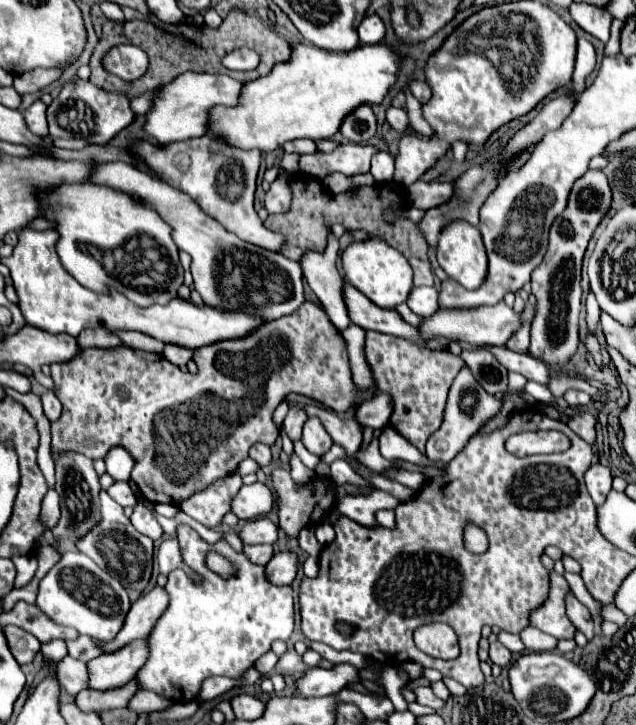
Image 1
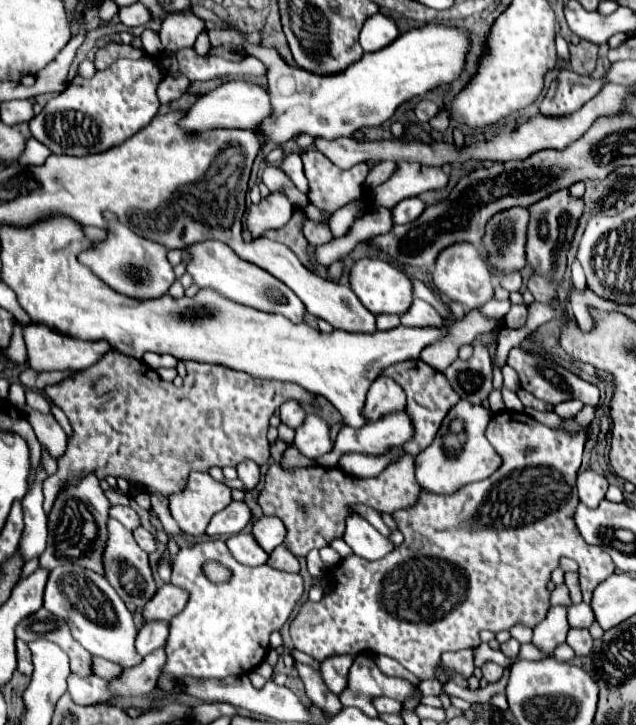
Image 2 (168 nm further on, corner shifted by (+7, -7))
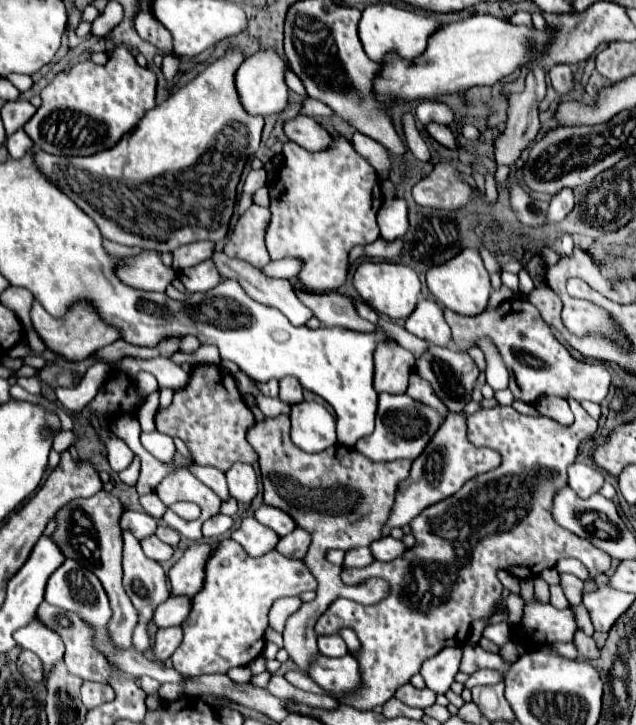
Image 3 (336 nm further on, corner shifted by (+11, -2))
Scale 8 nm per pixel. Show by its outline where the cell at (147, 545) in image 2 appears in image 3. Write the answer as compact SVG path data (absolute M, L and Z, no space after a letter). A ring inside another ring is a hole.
M157 536L143 538L141 546L143 546L143 552L153 560L169 560L171 554L173 554L173 548L169 544L161 542Z

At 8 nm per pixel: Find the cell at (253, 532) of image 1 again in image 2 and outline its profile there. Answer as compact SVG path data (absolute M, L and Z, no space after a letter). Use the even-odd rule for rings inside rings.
M263 515L259 521L255 521L253 535L261 543L261 547L267 553L271 553L277 545L283 543L283 539L285 539L287 533L285 533L285 525L283 525L281 519L277 519L277 517L265 517Z

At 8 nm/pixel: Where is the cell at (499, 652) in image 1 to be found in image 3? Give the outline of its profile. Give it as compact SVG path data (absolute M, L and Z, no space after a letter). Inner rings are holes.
M477 670L475 674L469 676L469 680L465 682L467 688L473 688L477 684L499 684L503 680L503 674L497 670Z

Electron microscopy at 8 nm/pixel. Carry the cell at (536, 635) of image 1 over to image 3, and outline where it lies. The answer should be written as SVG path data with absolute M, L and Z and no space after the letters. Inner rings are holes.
M509 594L509 598L507 598L507 608L509 608L507 624L509 624L509 626L517 626L517 624L519 624L519 620L521 620L521 612L523 612L523 606L525 606L525 602L523 602L519 596Z

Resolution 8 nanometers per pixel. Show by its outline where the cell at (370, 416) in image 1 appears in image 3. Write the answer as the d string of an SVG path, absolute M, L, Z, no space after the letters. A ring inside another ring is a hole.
M397 342L381 344L375 350L375 378L373 388L381 394L401 394L407 390L409 372L415 366L415 358L409 350L401 348Z

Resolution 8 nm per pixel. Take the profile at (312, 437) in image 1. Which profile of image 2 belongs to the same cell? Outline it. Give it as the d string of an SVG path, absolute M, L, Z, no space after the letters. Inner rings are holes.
M311 413L305 417L305 421L295 429L295 441L293 445L309 459L319 459L321 455L329 453L333 449L331 435L329 435L329 423L321 419L319 415Z

